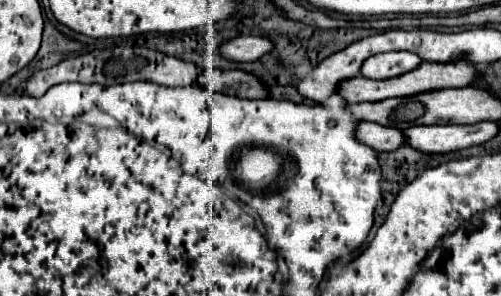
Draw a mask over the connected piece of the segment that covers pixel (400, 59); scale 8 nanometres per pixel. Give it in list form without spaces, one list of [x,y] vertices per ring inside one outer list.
[[[392,51],[392,53],[378,53],[368,57],[362,63],[360,73],[368,79],[390,79],[402,73],[416,69],[422,59],[410,51]]]

